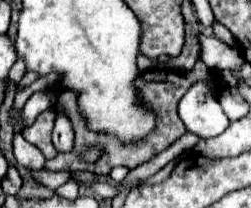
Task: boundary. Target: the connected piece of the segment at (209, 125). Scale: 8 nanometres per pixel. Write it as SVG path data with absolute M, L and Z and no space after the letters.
M196 83L178 105L180 119L186 129L200 139L218 137L228 127L228 117L224 115L220 103L208 95L206 83Z

